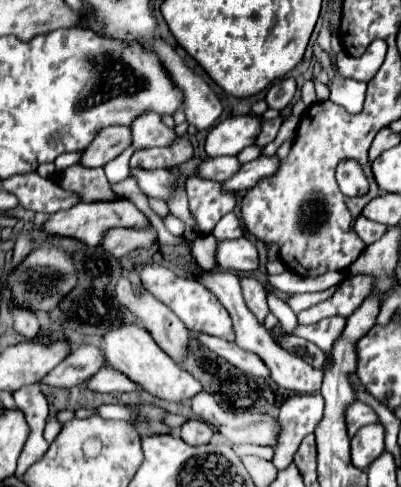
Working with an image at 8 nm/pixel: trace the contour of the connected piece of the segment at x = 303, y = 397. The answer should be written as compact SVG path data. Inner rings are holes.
M294 394L282 406L278 414L278 444L274 446L272 464L282 470L292 462L300 440L314 432L318 420L322 420L324 398L322 394Z

